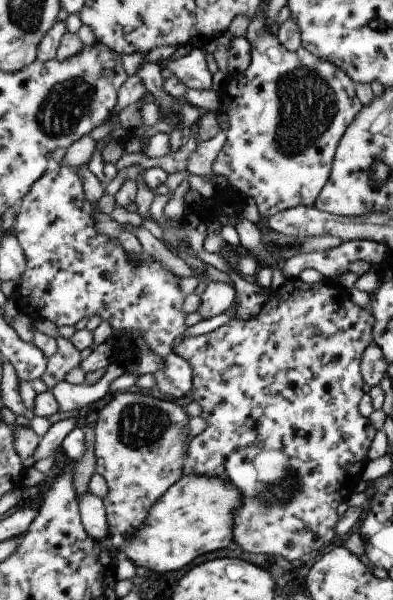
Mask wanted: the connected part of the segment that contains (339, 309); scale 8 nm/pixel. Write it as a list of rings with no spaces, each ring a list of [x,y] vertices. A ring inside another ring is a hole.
[[[287,278],[275,291],[271,291],[270,299],[263,305],[263,311],[249,320],[234,318],[228,325],[201,336],[179,337],[174,344],[175,354],[184,358],[194,369],[193,401],[201,406],[201,417],[207,423],[206,429],[193,437],[183,465],[184,476],[208,476],[231,482],[238,488],[242,496],[242,504],[235,511],[235,541],[249,553],[279,555],[287,562],[301,559],[311,551],[319,551],[325,543],[333,539],[335,507],[348,499],[354,491],[357,481],[362,478],[367,463],[367,451],[376,435],[368,419],[358,413],[363,381],[360,375],[360,358],[367,345],[372,343],[370,307],[363,309],[349,300],[349,289],[341,286],[333,278],[322,278],[317,283],[305,284],[298,278]]]

